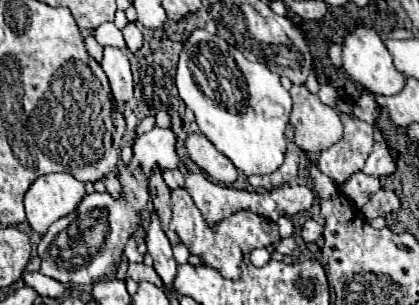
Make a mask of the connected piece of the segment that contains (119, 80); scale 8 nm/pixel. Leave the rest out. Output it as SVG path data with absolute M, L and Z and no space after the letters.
M105 48L101 68L105 70L111 94L117 104L127 104L133 98L133 76L129 68L129 60L119 48Z

